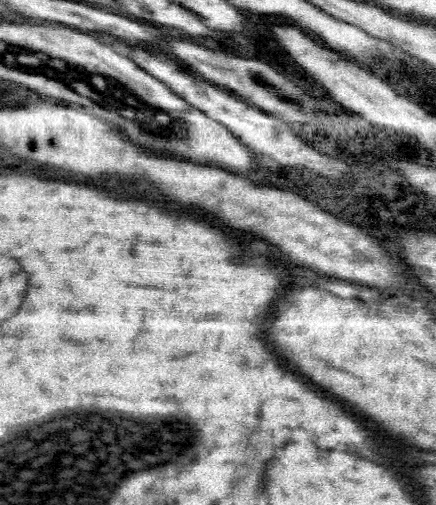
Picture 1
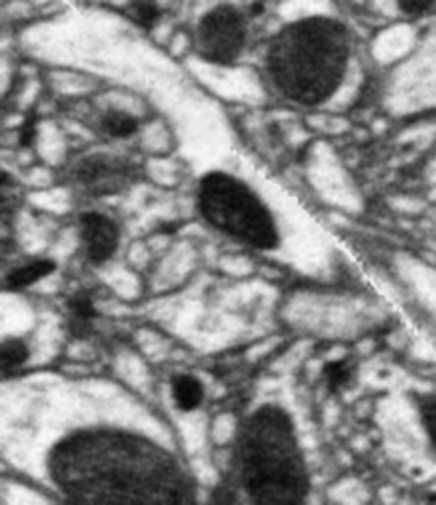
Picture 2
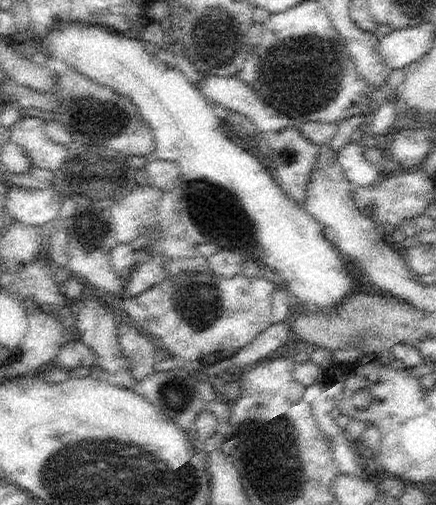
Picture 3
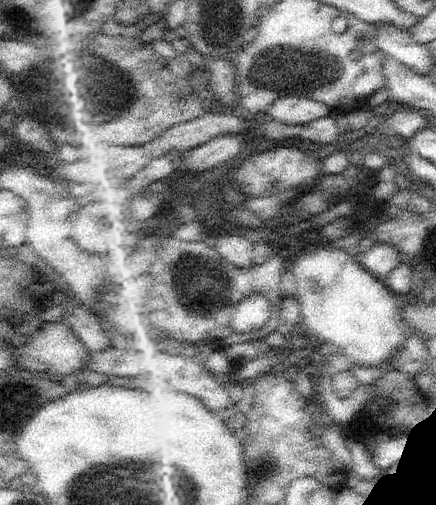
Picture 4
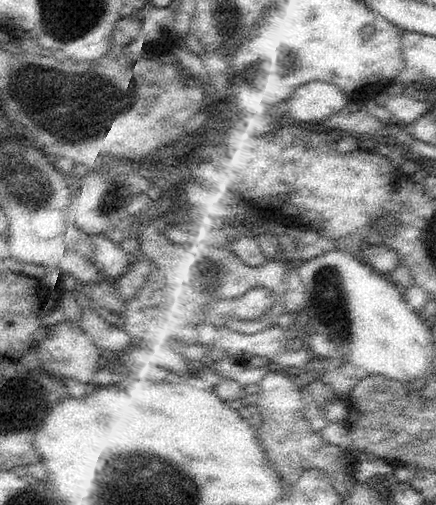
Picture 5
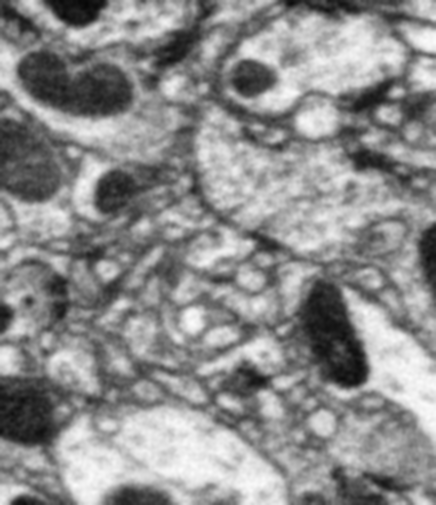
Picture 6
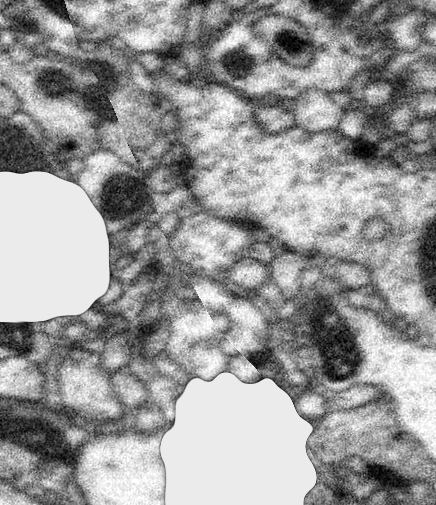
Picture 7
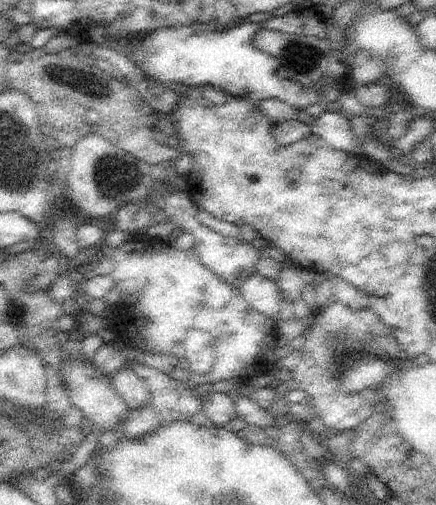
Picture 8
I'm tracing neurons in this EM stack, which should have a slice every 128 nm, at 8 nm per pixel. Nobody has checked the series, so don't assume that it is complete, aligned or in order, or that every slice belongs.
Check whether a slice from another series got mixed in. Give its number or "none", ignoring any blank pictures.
1

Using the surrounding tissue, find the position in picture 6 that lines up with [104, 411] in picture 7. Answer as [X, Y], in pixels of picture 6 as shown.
[99, 399]

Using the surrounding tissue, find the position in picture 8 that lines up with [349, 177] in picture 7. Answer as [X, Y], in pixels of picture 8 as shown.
[354, 189]

